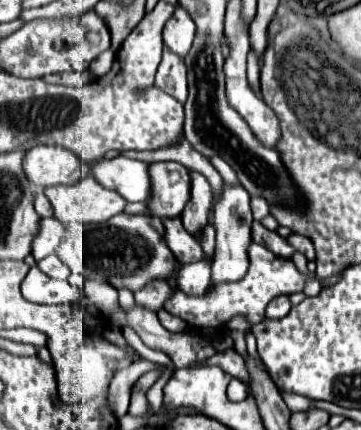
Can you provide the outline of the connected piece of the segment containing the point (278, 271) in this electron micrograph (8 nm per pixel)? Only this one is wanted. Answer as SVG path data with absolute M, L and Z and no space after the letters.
M251 243L247 253L249 253L249 271L241 281L221 283L221 285L215 283L211 287L211 291L205 291L203 295L183 293L177 285L177 277L179 277L179 269L177 269L177 273L169 279L169 285L171 285L173 293L171 293L169 301L165 301L165 309L175 317L185 319L187 325L191 325L195 329L201 329L201 331L211 329L213 335L215 335L217 331L223 331L225 325L237 315L243 315L249 325L257 325L259 321L265 319L265 307L271 299L275 299L279 295L285 295L285 293L291 295L291 293L297 293L297 291L303 289L305 279L297 271L297 267L291 259L281 259L259 243Z

